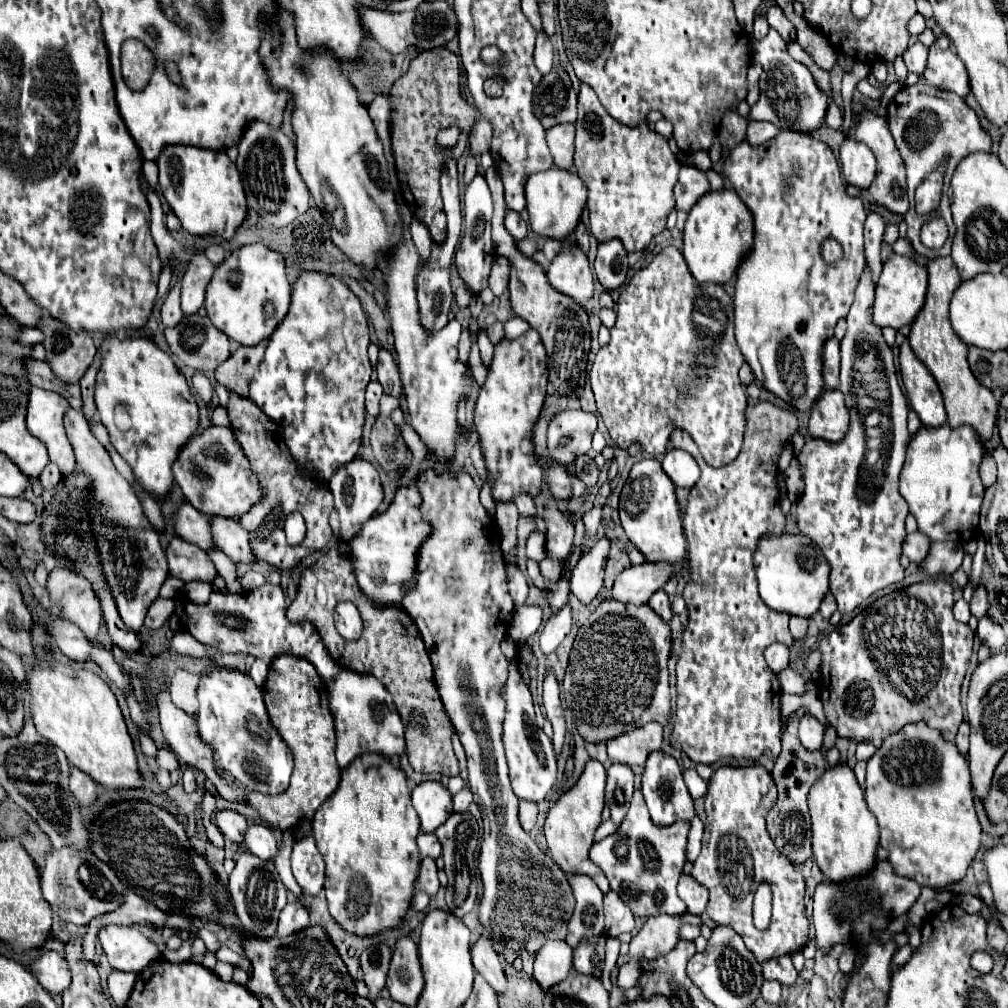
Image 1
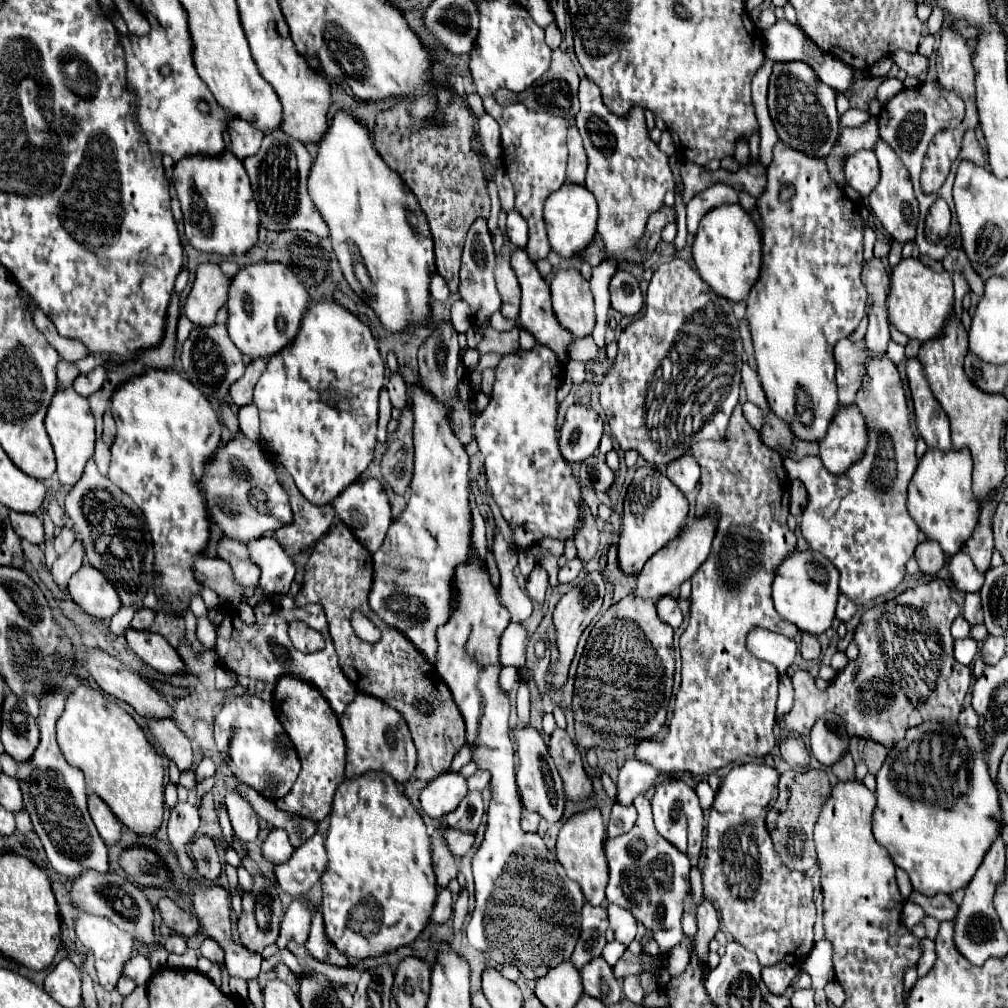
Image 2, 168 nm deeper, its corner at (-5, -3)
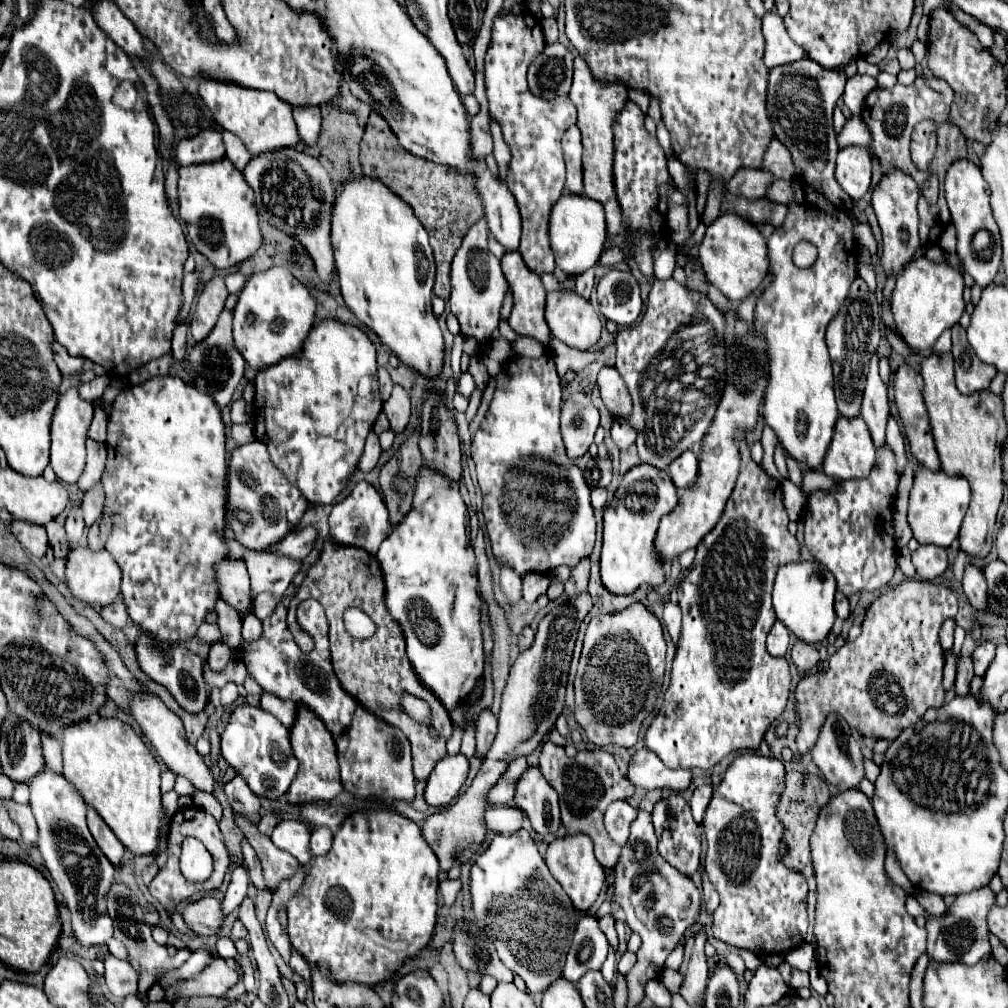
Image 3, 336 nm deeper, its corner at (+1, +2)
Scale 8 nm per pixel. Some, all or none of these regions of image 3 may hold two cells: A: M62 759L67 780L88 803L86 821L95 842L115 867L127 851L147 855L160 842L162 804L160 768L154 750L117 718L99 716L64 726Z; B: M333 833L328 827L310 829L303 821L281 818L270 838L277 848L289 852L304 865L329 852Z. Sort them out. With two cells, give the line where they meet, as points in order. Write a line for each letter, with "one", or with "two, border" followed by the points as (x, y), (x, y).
A: two, border (88, 805), (100, 816), (127, 850)
B: two, border (312, 829), (307, 848), (311, 859)

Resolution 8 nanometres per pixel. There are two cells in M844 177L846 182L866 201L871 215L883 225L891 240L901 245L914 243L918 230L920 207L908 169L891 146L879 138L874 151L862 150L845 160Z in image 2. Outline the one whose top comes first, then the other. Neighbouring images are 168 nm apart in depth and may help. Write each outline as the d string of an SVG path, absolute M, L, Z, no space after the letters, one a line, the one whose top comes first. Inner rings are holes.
M881 138L876 144L874 153L880 165L880 180L866 201L871 215L880 221L891 240L899 241L901 245L914 243L918 230L920 207L916 195L914 195L914 186L912 185L911 176L908 174L908 169L904 166L899 155L891 150L891 146L882 142Z
M858 151L844 163L846 182L859 193L862 201L867 201L880 180L880 165L874 151Z

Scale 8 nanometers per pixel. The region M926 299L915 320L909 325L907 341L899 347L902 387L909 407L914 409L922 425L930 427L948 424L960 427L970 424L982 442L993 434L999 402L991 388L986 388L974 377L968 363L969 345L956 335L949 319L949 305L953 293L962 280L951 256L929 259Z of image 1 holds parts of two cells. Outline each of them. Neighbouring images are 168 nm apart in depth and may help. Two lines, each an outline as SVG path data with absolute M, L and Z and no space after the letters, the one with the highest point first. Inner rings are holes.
M951 256L929 259L927 263L928 287L926 299L915 320L909 325L907 341L914 354L930 370L942 394L950 427L970 424L978 432L982 442L993 434L997 421L999 402L991 388L986 388L974 377L968 363L969 345L956 335L949 319L949 305L953 293L962 280Z
M904 341L899 347L899 372L909 407L916 411L924 426L938 427L947 424L945 404L936 379L914 354L908 341Z

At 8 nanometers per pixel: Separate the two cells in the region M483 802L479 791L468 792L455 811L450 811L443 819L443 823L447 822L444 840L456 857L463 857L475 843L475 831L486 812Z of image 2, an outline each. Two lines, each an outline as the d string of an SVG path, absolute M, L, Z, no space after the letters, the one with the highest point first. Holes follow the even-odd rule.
M479 791L468 792L455 811L450 811L443 819L445 827L460 829L464 832L475 832L486 812L483 797Z
M445 827L444 840L447 846L456 857L463 857L473 843L475 843L475 832L464 832L460 829L452 829Z

